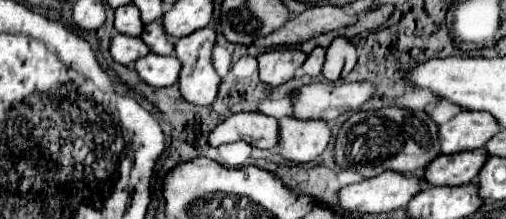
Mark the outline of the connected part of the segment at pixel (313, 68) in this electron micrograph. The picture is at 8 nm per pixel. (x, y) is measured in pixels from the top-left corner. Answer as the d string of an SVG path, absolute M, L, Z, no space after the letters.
M314 48L314 52L306 58L306 62L304 62L304 72L308 74L308 76L318 76L320 72L322 72L322 66L324 66L324 58L326 58L326 52L322 50L322 48Z

